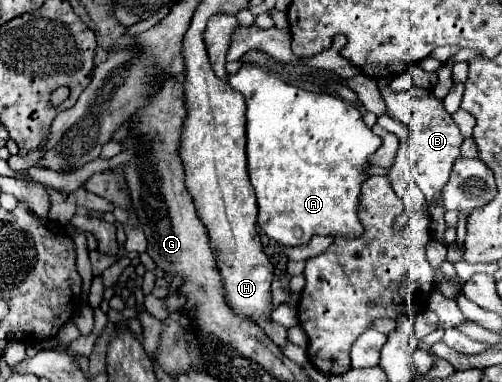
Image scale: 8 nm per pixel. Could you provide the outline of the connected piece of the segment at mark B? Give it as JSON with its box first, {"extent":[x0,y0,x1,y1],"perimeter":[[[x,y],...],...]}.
{"extent":[379,85,463,201],"perimeter":[[[387,85],[379,89],[383,101],[387,103],[389,117],[405,123],[409,127],[409,143],[407,143],[407,169],[413,175],[413,181],[423,191],[427,201],[433,201],[441,195],[443,185],[449,181],[451,167],[459,157],[459,145],[463,143],[459,127],[453,123],[451,115],[443,109],[443,101],[435,99],[429,89],[411,87],[409,91],[395,93]]]}

